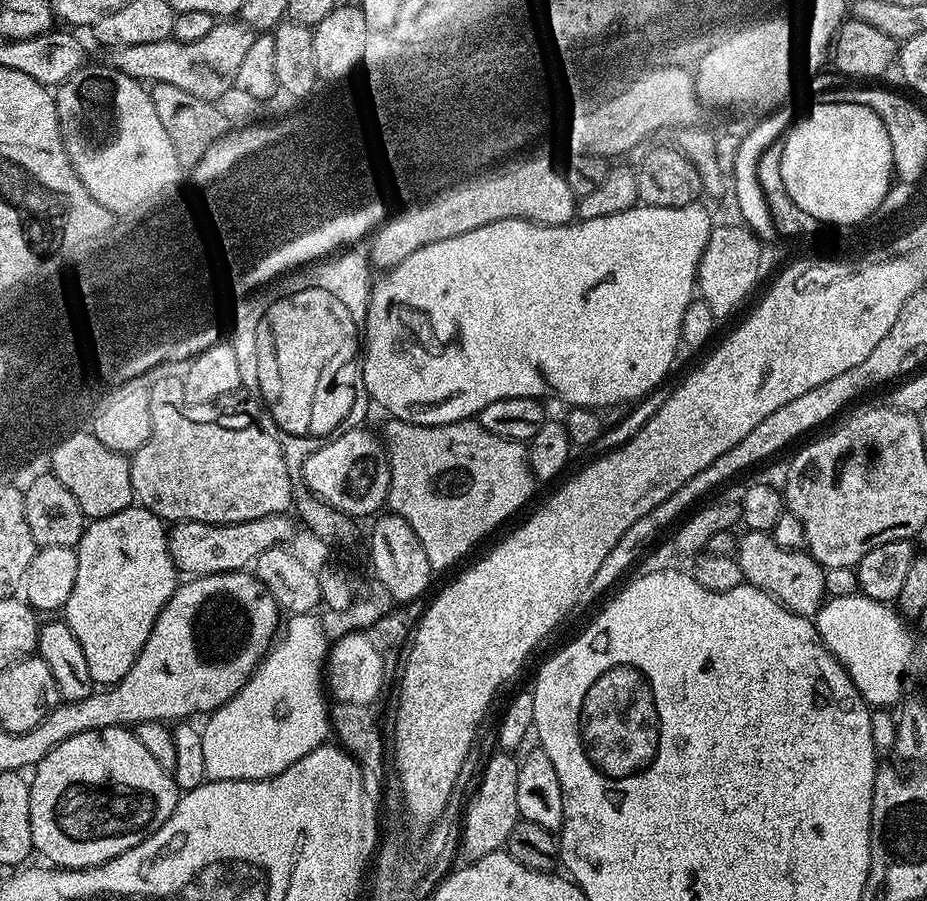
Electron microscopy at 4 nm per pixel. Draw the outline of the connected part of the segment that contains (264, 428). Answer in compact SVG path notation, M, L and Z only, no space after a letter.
M165 374L154 388L150 390L150 438L131 457L132 466L132 494L138 501L139 507L150 509L155 516L159 516L165 522L179 522L182 520L193 520L194 522L206 522L207 524L233 524L234 522L246 522L254 518L266 518L270 514L284 514L293 507L294 504L294 478L288 473L288 467L284 461L284 445L281 433L278 431L276 423L268 414L268 409L264 407L259 399L251 395L222 396L219 400L212 401L211 404L185 404L181 377Z

